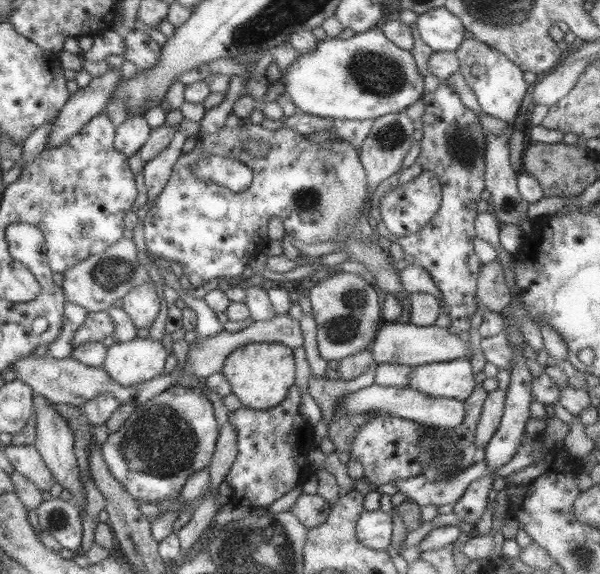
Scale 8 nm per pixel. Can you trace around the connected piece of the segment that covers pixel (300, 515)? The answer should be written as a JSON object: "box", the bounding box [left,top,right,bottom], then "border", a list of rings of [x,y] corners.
{"box":[289,492,330,528],"border":[[[300,492],[289,510],[304,527],[313,528],[320,525],[326,519],[328,512],[330,512],[330,506],[318,494],[312,495]]]}

